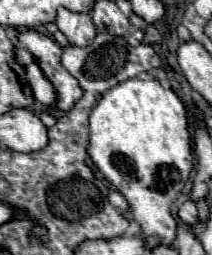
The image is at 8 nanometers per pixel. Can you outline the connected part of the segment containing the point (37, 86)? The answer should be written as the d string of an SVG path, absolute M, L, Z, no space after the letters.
M35 62L29 64L25 70L27 70L27 78L29 78L29 84L31 84L35 100L41 102L43 106L53 106L55 100L57 100L57 94L55 94L53 84L45 78L43 70Z

